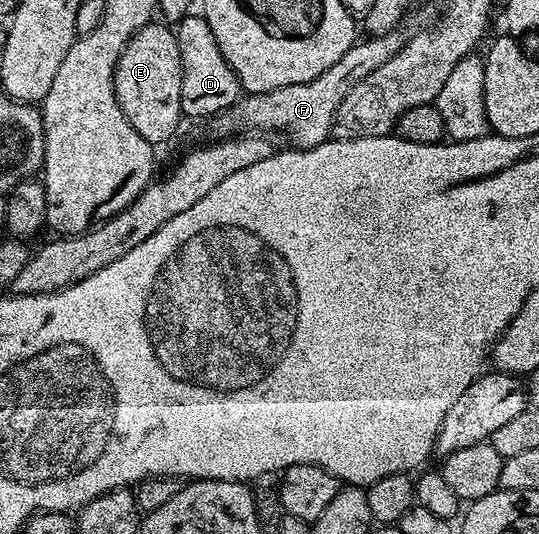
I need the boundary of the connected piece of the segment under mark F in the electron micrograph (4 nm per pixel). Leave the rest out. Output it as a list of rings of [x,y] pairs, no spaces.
[[[393,33],[391,35],[374,35],[365,38],[363,41],[357,41],[352,44],[346,53],[326,73],[318,73],[314,81],[306,81],[302,85],[286,85],[282,89],[274,89],[266,93],[257,95],[245,94],[237,99],[236,103],[226,111],[220,112],[215,116],[217,136],[232,137],[237,133],[273,133],[272,131],[285,131],[292,135],[291,146],[299,149],[301,147],[317,147],[320,143],[328,142],[332,133],[332,122],[336,120],[338,105],[378,65],[386,65],[390,57],[400,47],[401,36]]]

